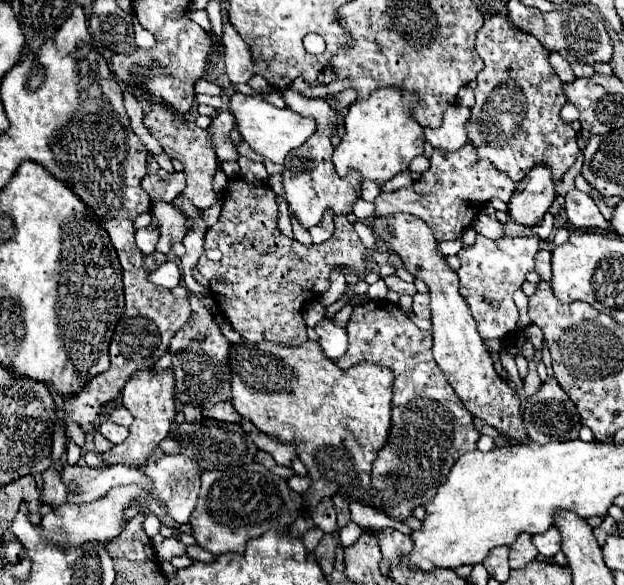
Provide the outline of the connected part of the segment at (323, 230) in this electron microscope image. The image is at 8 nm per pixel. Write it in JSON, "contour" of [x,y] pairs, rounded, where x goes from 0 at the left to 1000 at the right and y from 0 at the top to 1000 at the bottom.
{"contour":[[[526,359],[526,362],[519,362],[513,383],[506,383],[506,386],[497,390],[500,414],[503,417],[516,417],[519,410],[526,410],[532,403],[532,397],[535,397],[535,379],[532,379],[532,362]]]}

